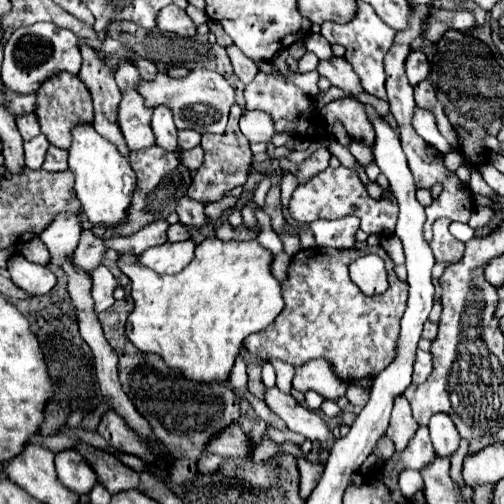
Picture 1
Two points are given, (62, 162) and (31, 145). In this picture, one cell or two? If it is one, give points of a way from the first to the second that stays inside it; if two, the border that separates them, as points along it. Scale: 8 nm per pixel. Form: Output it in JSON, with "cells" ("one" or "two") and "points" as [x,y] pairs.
{"cells":"two","points":[[42,169],[43,163],[45,162],[46,152],[48,151],[48,148],[51,145]]}

